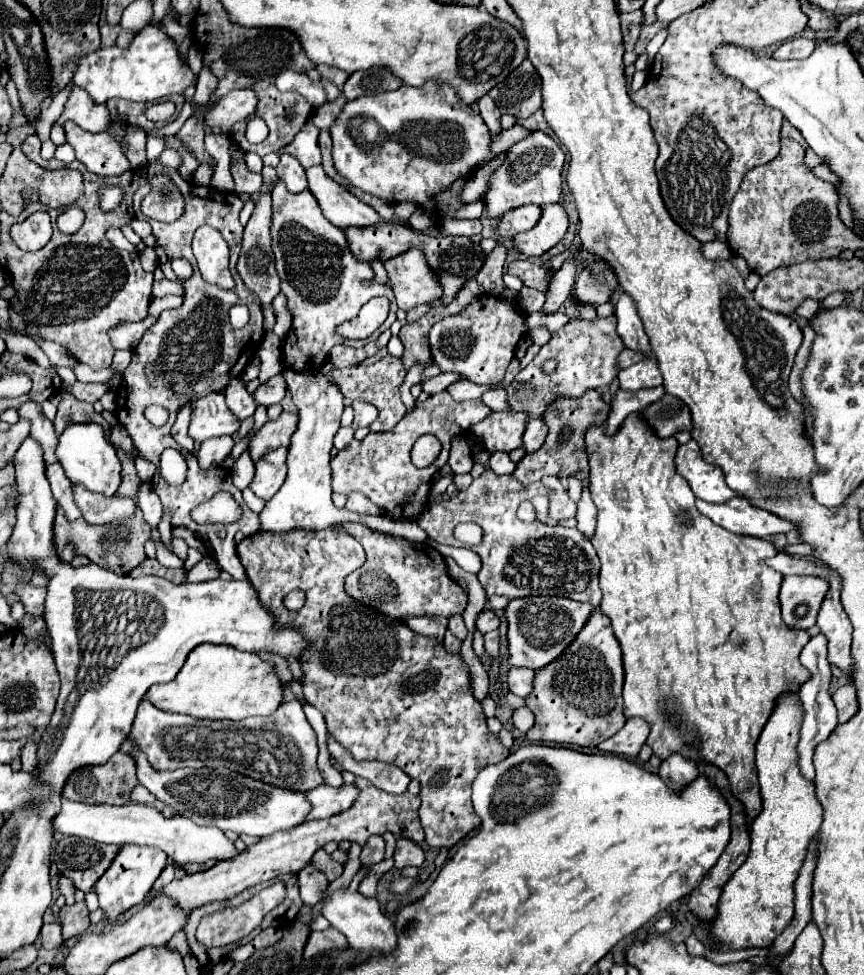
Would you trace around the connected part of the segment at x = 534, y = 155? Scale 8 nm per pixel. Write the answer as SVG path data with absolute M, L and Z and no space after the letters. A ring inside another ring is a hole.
M532 131L528 137L514 143L506 151L504 163L490 177L488 189L482 197L484 213L490 219L500 219L510 209L516 209L528 203L534 203L540 207L556 203L562 191L562 179L560 179L562 163L564 163L564 153L558 147L558 143L544 131Z

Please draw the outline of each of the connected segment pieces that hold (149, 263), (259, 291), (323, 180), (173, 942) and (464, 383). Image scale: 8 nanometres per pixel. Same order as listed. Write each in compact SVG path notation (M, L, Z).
M146 247L144 251L140 251L140 263L142 263L144 271L154 271L158 267L158 255L154 253L154 249Z
M268 189L264 193L260 193L260 197L256 199L256 207L244 229L242 253L238 259L238 273L240 273L242 281L248 285L248 289L252 289L260 297L264 307L270 305L274 301L274 297L280 293L280 277L276 273L276 261L274 261L274 253L272 253L270 225L272 225L272 207L270 207L270 189Z
M308 167L306 169L308 179L308 191L316 197L324 217L340 227L368 227L374 223L380 223L380 215L366 203L362 203L358 197L354 197L348 189L332 181L322 167Z
M180 931L180 933L176 933L170 941L168 941L168 945L166 947L172 947L172 949L176 949L182 957L184 957L184 953L188 953L188 943L186 943L186 935Z
M462 379L458 383L452 383L448 387L448 393L456 399L456 401L466 401L466 399L478 399L484 391L488 391L488 385L476 385L468 379Z

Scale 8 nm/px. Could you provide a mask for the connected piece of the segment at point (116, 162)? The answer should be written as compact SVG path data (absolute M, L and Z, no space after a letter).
M72 121L64 123L64 131L68 143L76 151L76 159L82 161L88 171L102 177L118 177L132 169L120 143L106 131L90 133L72 125Z

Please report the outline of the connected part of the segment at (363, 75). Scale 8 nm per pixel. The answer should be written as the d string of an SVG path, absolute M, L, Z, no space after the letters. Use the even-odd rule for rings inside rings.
M372 67L368 71L356 71L348 77L348 81L344 83L342 91L346 95L346 99L356 99L362 95L376 95L376 93L384 93L384 91L394 91L402 85L402 81L392 75L392 71L388 67Z

